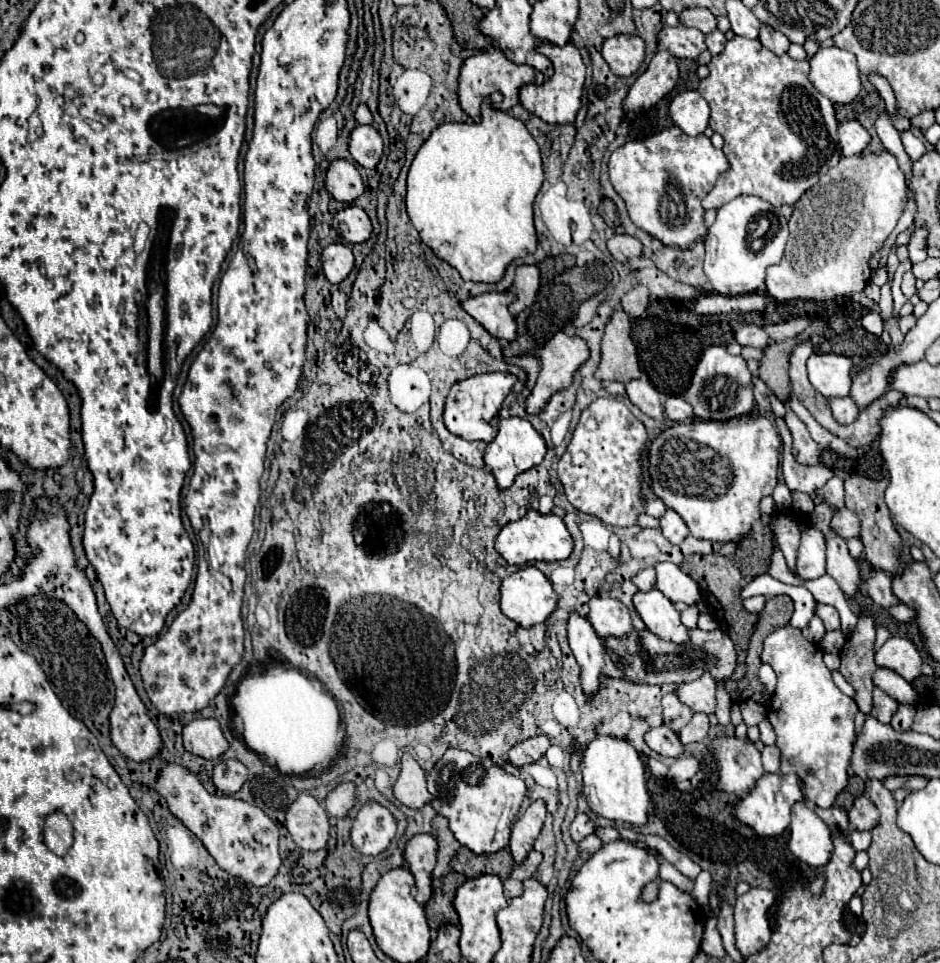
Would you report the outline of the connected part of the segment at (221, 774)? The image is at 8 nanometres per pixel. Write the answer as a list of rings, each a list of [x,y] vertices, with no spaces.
[[[237,759],[221,761],[213,769],[213,783],[225,795],[237,793],[245,781],[247,781],[247,767]]]

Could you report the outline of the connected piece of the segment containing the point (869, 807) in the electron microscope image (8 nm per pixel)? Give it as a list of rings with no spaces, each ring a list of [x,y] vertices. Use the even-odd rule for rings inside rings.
[[[861,795],[855,799],[853,807],[849,809],[849,829],[851,831],[871,831],[873,825],[877,825],[879,813],[877,807],[871,803],[867,795]]]

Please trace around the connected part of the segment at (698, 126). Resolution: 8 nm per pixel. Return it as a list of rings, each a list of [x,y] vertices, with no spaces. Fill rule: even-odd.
[[[681,91],[675,95],[669,115],[673,123],[691,137],[703,133],[709,125],[709,105],[697,91]]]

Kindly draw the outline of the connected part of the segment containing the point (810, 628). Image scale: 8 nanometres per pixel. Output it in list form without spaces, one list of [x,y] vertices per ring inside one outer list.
[[[813,617],[813,619],[809,621],[809,625],[803,629],[803,635],[805,635],[809,641],[813,641],[813,643],[821,643],[821,637],[823,637],[825,633],[827,633],[827,631],[825,631],[823,621],[821,621],[819,617]]]

